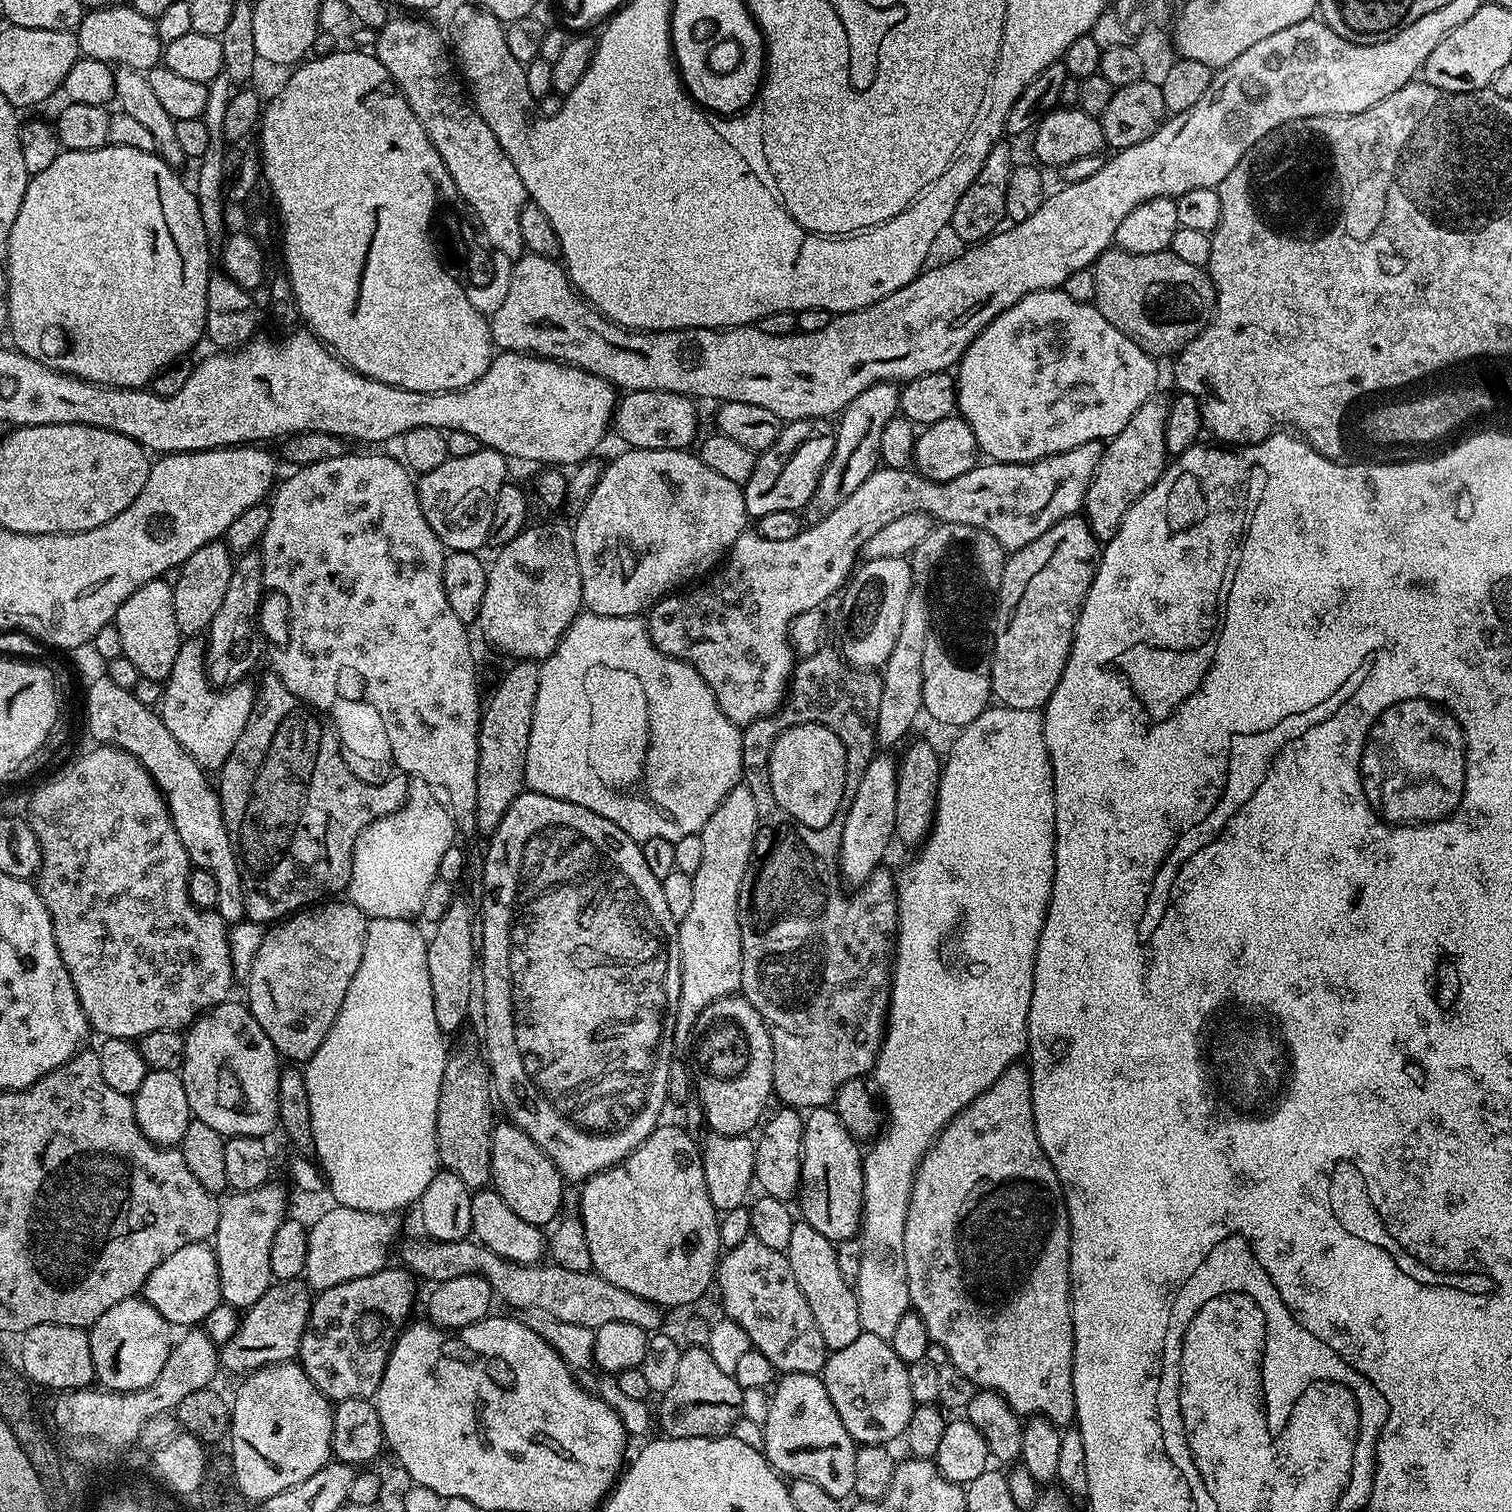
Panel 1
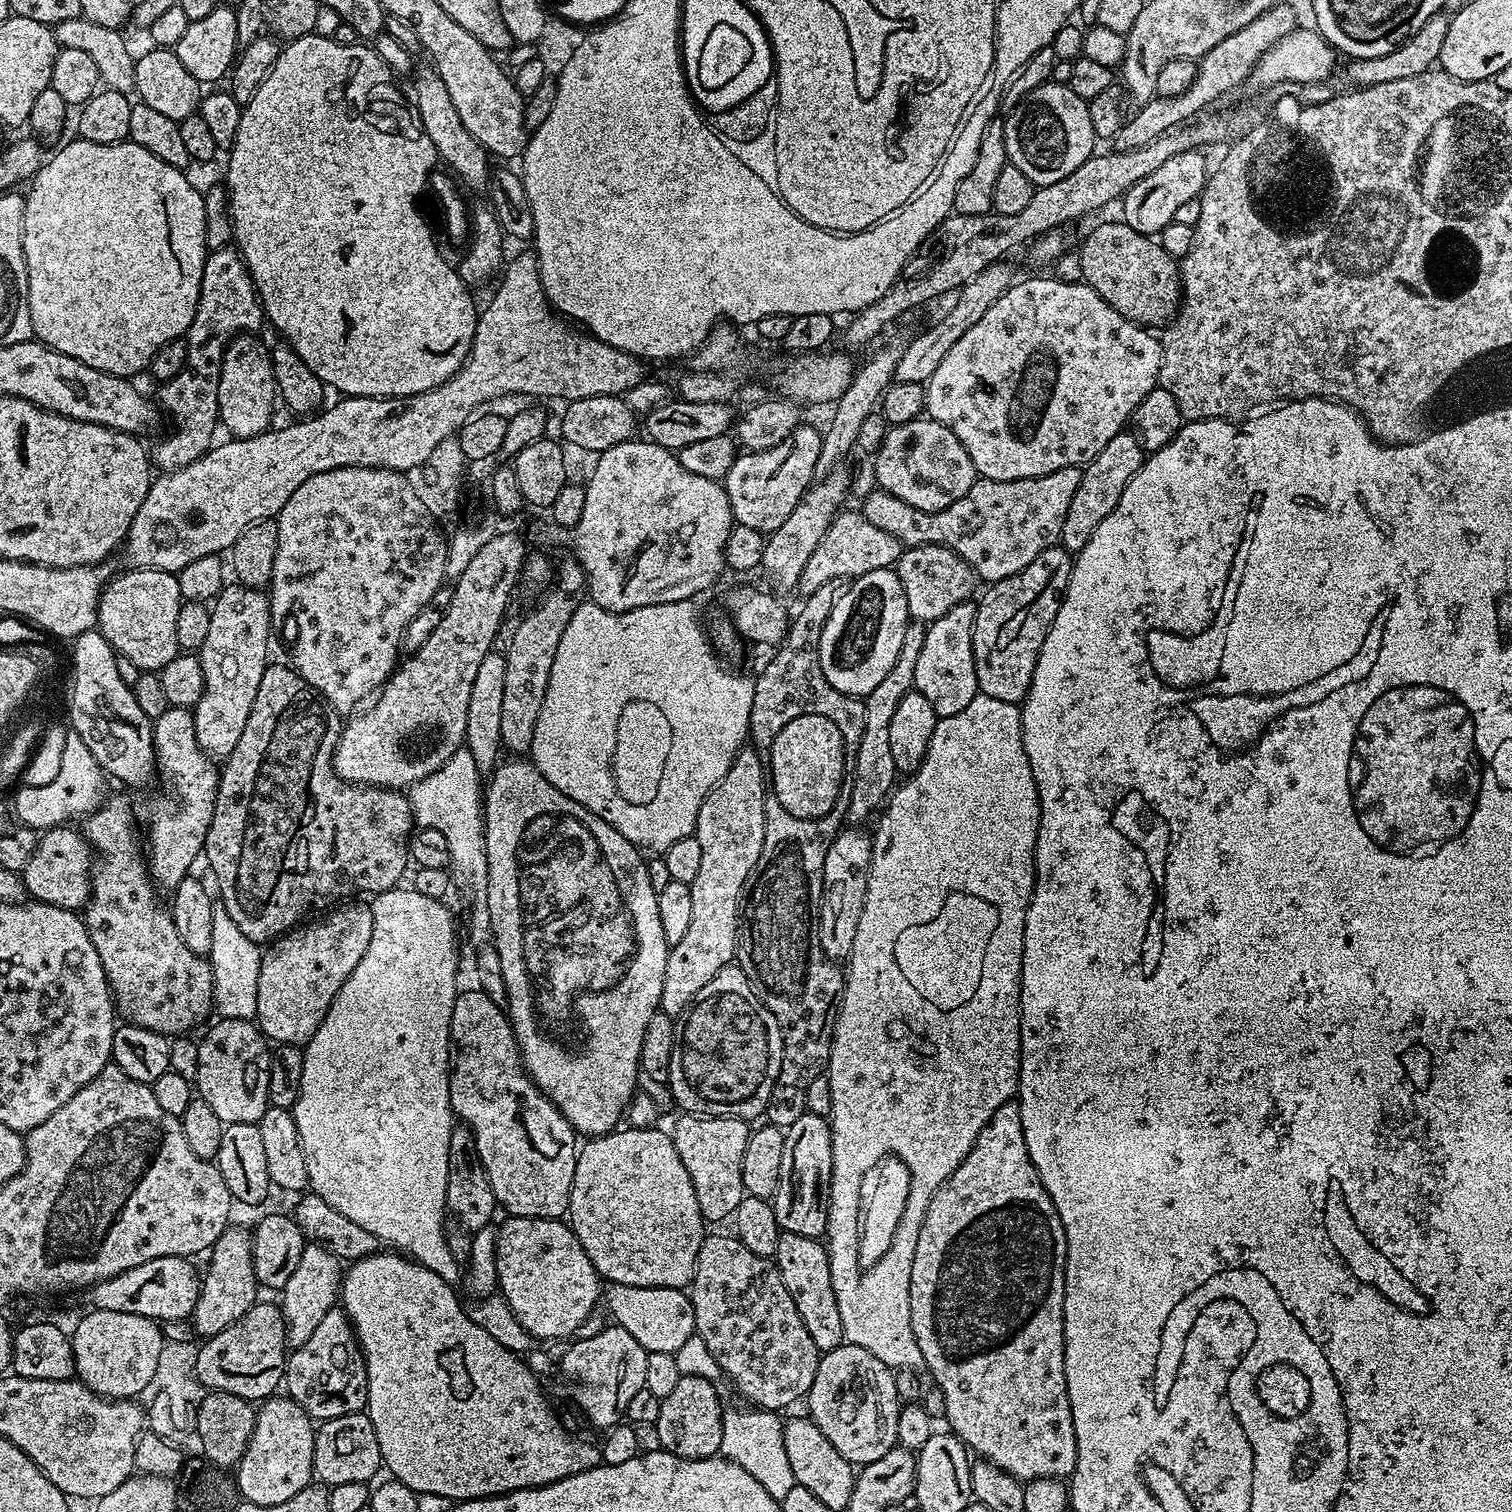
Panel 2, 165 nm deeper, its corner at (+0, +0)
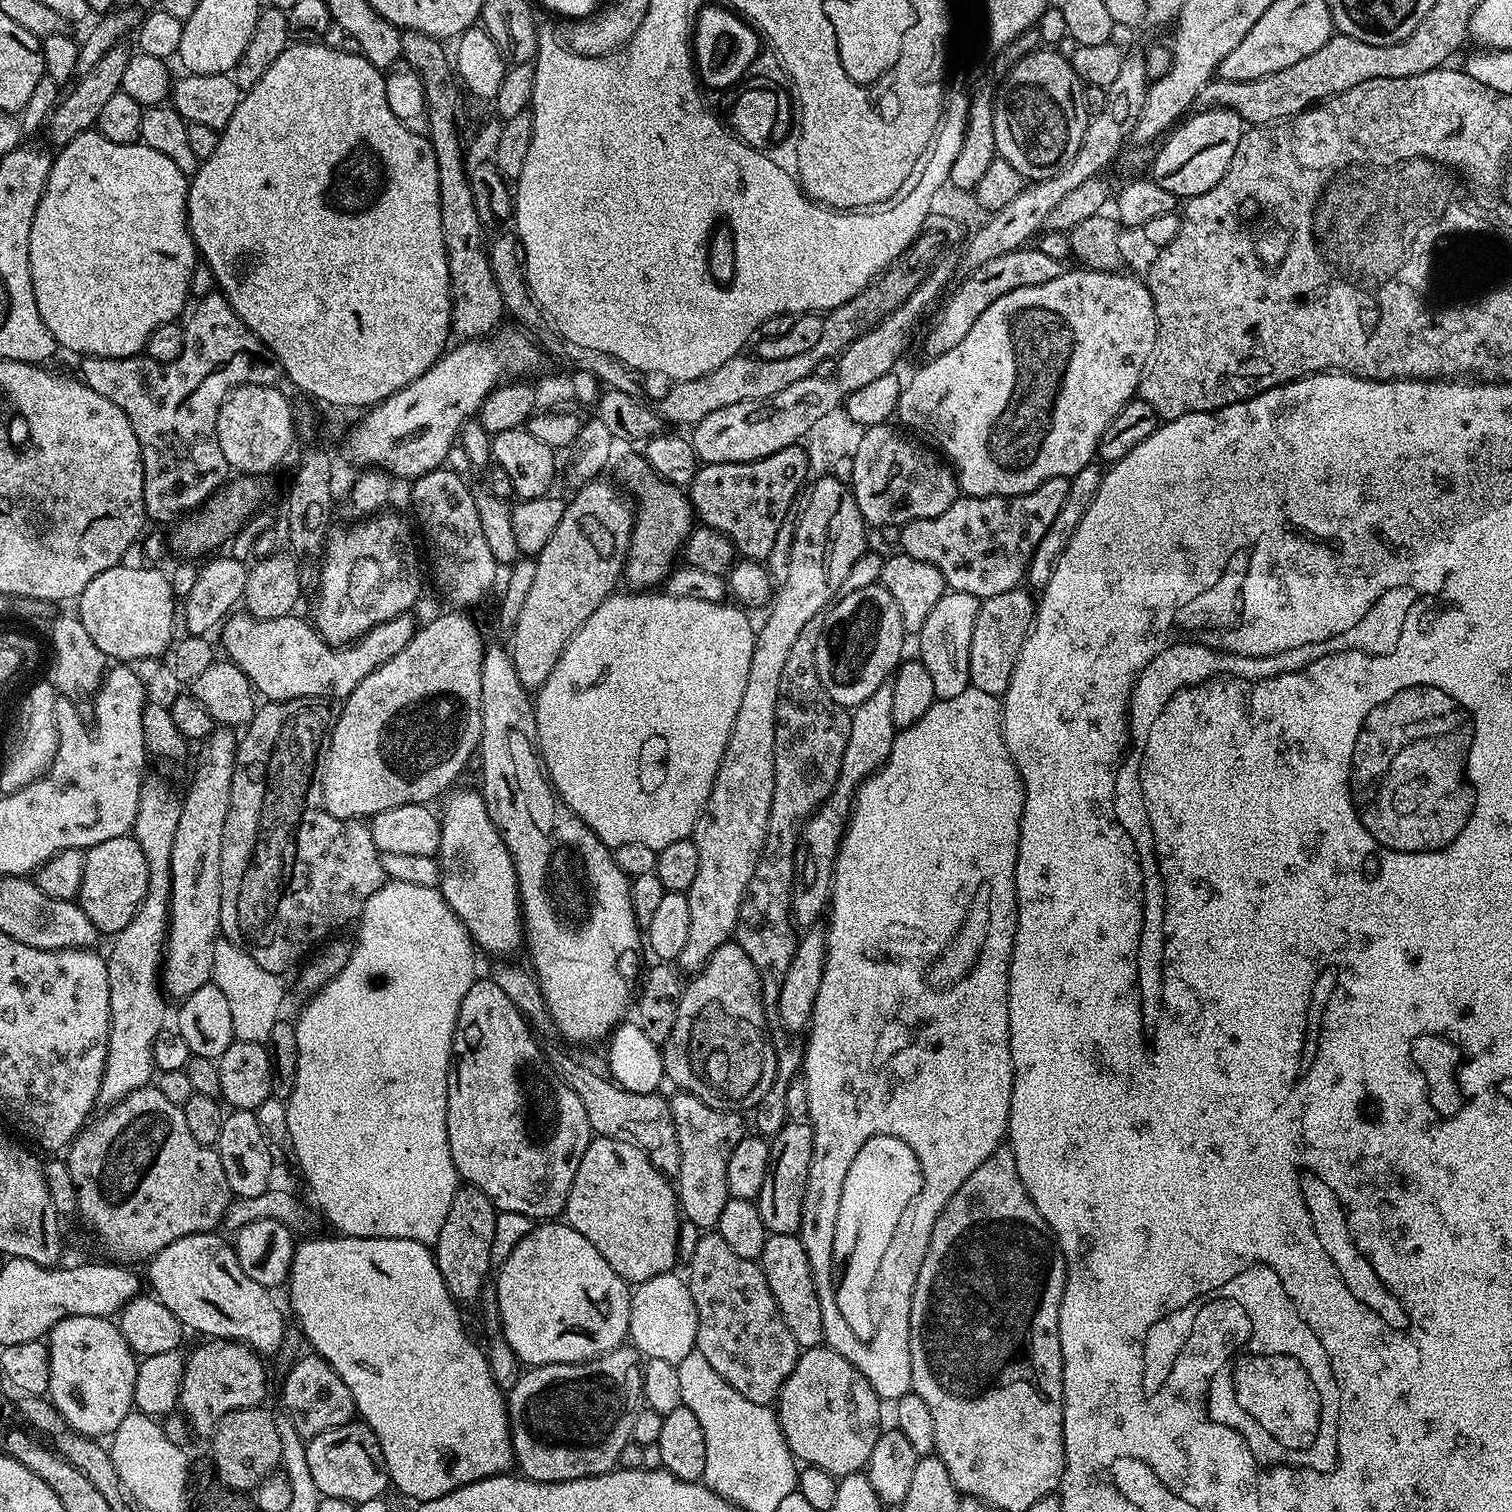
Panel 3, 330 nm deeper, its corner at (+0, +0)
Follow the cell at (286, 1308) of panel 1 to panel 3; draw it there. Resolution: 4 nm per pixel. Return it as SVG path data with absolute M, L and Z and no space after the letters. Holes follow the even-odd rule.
M205 1339L191 1353L187 1353L180 1387L179 1411L187 1421L189 1429L204 1438L211 1437L219 1419L230 1411L242 1408L254 1408L265 1403L264 1395L268 1392L268 1372L264 1369L265 1361L260 1353L253 1350L250 1345L242 1344L239 1340Z

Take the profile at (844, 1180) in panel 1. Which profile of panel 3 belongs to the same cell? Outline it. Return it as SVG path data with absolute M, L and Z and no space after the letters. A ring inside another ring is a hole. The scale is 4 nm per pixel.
M789 1120L776 1136L771 1137L768 1149L770 1162L766 1170L766 1182L762 1182L762 1190L754 1203L762 1214L762 1222L768 1233L794 1236L799 1233L802 1222L806 1182L814 1150L812 1125L802 1120Z

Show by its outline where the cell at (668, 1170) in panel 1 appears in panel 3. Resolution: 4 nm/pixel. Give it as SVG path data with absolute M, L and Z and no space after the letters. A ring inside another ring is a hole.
M597 1135L586 1146L586 1154L582 1154L582 1162L578 1162L578 1174L574 1174L574 1182L570 1186L568 1204L563 1210L566 1223L630 1286L646 1282L650 1278L658 1278L658 1274L673 1271L676 1264L676 1251L680 1248L680 1224L682 1213L676 1199L673 1181L659 1172L651 1164L650 1158L631 1139L604 1137Z

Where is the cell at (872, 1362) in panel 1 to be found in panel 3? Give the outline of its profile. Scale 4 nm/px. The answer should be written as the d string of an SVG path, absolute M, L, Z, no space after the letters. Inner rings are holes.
M821 1346L805 1348L800 1353L798 1362L786 1378L780 1395L774 1404L774 1411L780 1420L780 1428L793 1456L801 1465L820 1468L839 1478L850 1472L861 1471L867 1465L870 1454L874 1450L874 1442L882 1431L880 1424L880 1407L882 1401L870 1382L842 1354L833 1348Z

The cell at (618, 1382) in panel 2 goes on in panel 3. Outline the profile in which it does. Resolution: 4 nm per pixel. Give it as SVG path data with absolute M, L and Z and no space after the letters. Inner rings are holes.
M621 1346L577 1364L538 1364L521 1371L516 1385L506 1392L512 1458L519 1475L525 1480L553 1484L613 1471L622 1448L632 1439L634 1414L642 1404L641 1371L642 1357L631 1346Z

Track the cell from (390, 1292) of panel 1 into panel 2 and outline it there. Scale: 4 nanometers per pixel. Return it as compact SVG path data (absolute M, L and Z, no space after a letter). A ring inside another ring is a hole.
M334 1306L329 1310L326 1318L322 1318L322 1322L318 1322L314 1334L310 1334L310 1338L306 1338L306 1342L302 1342L302 1346L291 1349L286 1360L282 1384L285 1389L288 1387L286 1392L292 1401L298 1406L302 1406L304 1413L316 1422L323 1422L330 1418L342 1418L342 1414L365 1411L368 1402L368 1375L364 1358L360 1346L356 1342L352 1324L339 1307Z

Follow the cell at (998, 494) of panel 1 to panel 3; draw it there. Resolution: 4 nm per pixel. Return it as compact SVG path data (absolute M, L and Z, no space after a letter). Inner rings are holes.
M1050 478L1042 482L1034 490L1017 496L965 496L961 495L952 503L950 510L942 510L934 518L918 518L903 525L900 531L899 551L910 558L918 558L918 562L930 562L930 566L938 566L942 570L945 585L953 592L974 594L981 600L994 594L1006 594L1006 590L1021 587L1028 571L1028 563L1046 530L1058 515L1062 502L1066 502L1066 494L1070 490L1070 479Z

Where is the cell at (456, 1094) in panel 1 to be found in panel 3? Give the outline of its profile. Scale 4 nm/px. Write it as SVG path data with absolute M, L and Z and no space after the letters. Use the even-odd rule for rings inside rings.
M464 1184L457 1187L454 1202L450 1202L450 1210L446 1214L446 1222L442 1222L442 1230L434 1245L436 1265L446 1282L446 1290L461 1305L475 1305L479 1301L480 1292L486 1285L484 1275L493 1271L490 1245L494 1242L497 1211L482 1190L472 1184Z

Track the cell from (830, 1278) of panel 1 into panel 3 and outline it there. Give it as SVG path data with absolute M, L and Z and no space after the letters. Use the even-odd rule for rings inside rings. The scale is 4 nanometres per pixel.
M769 1235L766 1246L762 1246L758 1263L766 1274L766 1286L770 1286L770 1294L774 1294L774 1302L782 1314L782 1322L786 1322L794 1342L798 1342L801 1350L821 1347L825 1343L822 1306L818 1302L818 1290L812 1277L810 1258L799 1235Z

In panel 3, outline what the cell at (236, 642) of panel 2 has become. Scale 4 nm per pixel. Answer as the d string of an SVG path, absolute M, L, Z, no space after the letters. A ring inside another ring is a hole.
M213 730L199 745L200 764L192 776L188 797L183 797L178 818L178 830L174 830L174 846L170 850L170 874L172 893L168 903L168 942L164 949L162 988L169 997L185 998L192 991L212 979L214 970L214 946L220 930L220 859L222 858L222 830L226 826L226 814L230 814L232 779L236 769L236 745L238 736L232 730Z

